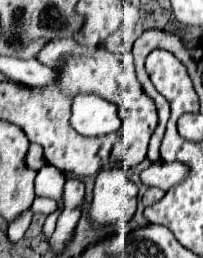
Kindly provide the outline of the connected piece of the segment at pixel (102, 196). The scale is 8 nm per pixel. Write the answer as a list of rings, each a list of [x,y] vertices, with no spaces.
[[[106,168],[98,172],[94,186],[94,200],[90,218],[96,224],[110,224],[116,220],[130,220],[136,210],[138,186],[126,176],[122,168]]]

